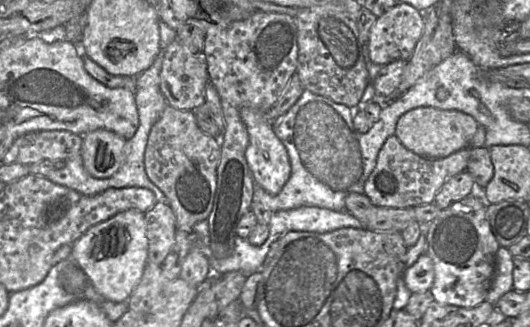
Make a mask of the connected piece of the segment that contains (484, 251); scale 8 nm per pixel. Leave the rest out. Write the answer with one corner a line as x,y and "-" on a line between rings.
470,194
442,210
427,226
424,226
427,248
426,253
434,264
434,281
430,292
434,301
442,305
474,308
486,301
494,271
495,257
500,245
496,240
486,218
486,203
480,196

